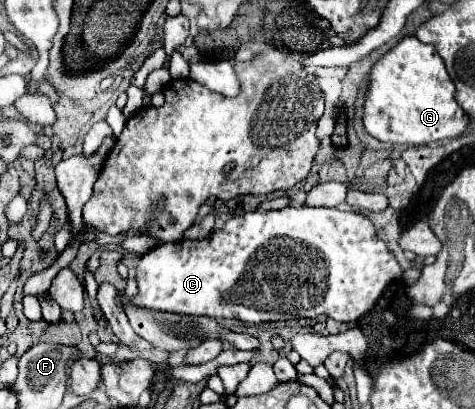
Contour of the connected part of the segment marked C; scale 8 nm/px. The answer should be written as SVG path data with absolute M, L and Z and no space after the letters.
M304 204L232 216L222 230L202 240L178 240L148 250L138 264L140 294L136 296L136 304L180 314L240 318L254 326L260 322L320 316L338 322L356 322L372 310L388 282L401 278L402 274L398 260L388 252L388 246L366 216L352 210L312 208Z

